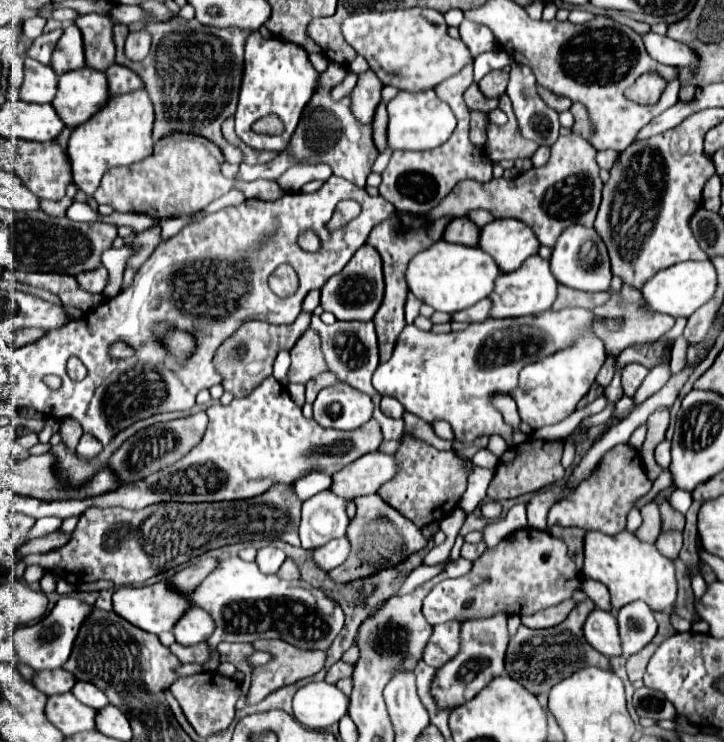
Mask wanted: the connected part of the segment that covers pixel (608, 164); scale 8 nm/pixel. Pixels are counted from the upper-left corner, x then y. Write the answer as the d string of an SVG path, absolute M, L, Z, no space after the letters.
M601 150L597 153L596 161L600 168L607 170L612 168L617 156L618 153L614 150Z

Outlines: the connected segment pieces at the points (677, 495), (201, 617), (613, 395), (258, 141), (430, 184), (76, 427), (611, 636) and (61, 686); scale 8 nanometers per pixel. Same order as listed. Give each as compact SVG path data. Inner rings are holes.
M673 490L671 496L669 496L671 508L677 510L677 512L681 512L681 514L685 514L685 512L689 510L691 502L693 502L693 500L691 500L691 494L687 494L687 492L683 492L683 490Z
M191 606L191 610L187 610L187 614L183 614L183 618L175 624L173 634L179 644L191 646L205 642L213 634L213 630L215 630L213 618L205 610Z
M615 370L615 376L611 380L611 384L605 388L605 394L609 398L609 402L617 402L623 396L623 388L621 388L621 370Z
M259 32L247 36L245 42L245 68L243 68L243 82L239 92L239 106L235 112L235 130L237 136L251 146L253 150L273 150L283 152L287 148L287 140L295 132L303 106L311 100L317 88L319 72L311 66L307 52L301 46L283 40L267 40ZM265 114L277 114L285 122L285 132L279 136L257 134L251 130L251 124Z
M467 66L459 74L447 78L435 88L437 96L441 96L441 100L445 100L451 106L457 118L457 128L443 146L427 152L393 152L389 166L381 174L383 182L379 186L379 194L387 202L391 202L397 208L397 212L425 214L427 210L435 208L457 182L467 178L477 182L489 182L493 178L491 162L483 162L481 148L469 142L469 108L463 102L463 92L471 86L471 82L473 82L473 66Z
M66 418L61 421L59 432L63 442L69 446L69 450L77 448L77 442L83 435L80 424L72 418Z
M595 608L585 626L583 626L583 634L587 638L587 642L599 650L601 654L605 654L607 658L613 658L613 656L621 656L621 646L619 646L619 632L617 632L617 620L601 610L601 608Z
M63 668L59 670L41 670L35 672L35 676L31 678L31 684L37 690L43 690L43 694L53 696L53 694L63 694L63 692L71 692L71 688L75 686L75 676Z

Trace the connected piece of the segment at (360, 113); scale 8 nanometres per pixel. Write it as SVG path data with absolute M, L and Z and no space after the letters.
M373 70L359 74L359 82L351 92L351 110L361 122L371 122L377 104L381 102L383 84Z

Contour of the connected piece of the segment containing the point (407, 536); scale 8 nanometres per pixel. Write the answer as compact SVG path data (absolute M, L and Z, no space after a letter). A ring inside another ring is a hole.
M377 494L355 498L355 504L357 514L355 518L351 518L345 534L351 542L351 554L341 566L331 570L333 582L353 582L353 578L367 578L367 574L377 574L387 566L397 566L403 558L427 546L427 540L423 538L423 534L419 534L419 528L405 516L401 516L395 508L387 506Z

